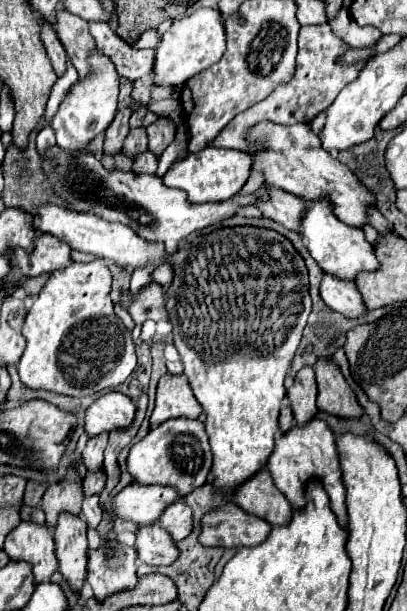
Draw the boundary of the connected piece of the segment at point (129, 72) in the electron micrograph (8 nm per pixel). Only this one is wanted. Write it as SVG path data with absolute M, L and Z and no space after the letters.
M90 23L90 33L96 39L96 47L106 53L110 61L114 61L116 73L126 77L128 81L136 81L140 77L150 77L154 67L154 49L136 49L124 43L108 25Z

